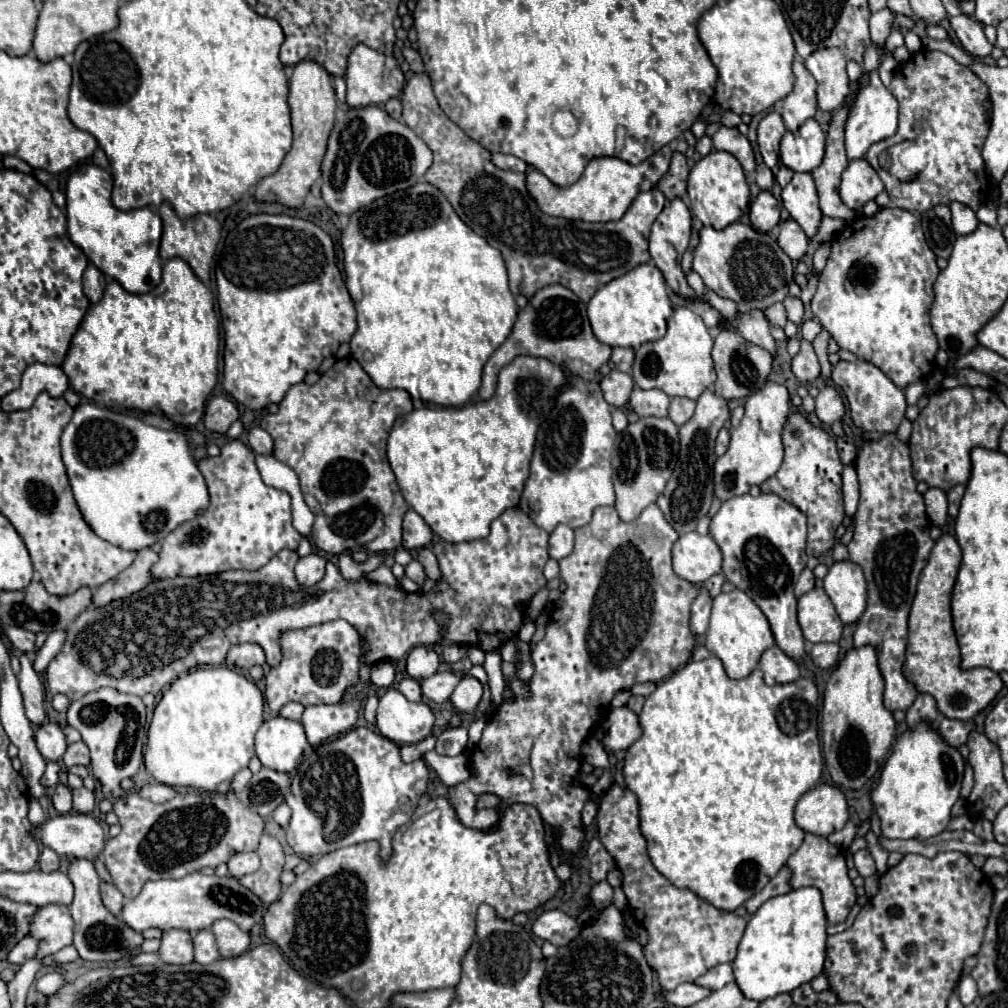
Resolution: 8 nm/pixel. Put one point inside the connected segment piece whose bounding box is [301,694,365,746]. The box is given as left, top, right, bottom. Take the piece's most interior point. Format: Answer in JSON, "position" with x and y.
{"position":[323,721]}

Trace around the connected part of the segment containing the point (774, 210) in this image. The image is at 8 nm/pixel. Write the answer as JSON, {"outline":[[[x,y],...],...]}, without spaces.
{"outline":[[[761,192],[749,206],[749,220],[751,226],[759,232],[769,232],[779,222],[779,200],[771,192]]]}

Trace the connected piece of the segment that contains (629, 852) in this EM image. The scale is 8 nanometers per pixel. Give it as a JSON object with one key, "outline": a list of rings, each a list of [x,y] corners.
{"outline":[[[613,784],[599,802],[599,840],[615,858],[615,864],[623,876],[623,892],[629,900],[629,908],[649,934],[649,940],[643,946],[645,960],[655,970],[659,986],[671,992],[683,982],[695,982],[717,964],[733,962],[747,920],[735,912],[715,908],[687,888],[673,886],[663,874],[657,872],[647,854],[647,840],[639,830],[637,806],[637,796],[629,788]]]}

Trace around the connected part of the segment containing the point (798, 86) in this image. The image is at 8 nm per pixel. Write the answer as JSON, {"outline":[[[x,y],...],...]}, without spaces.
{"outline":[[[801,58],[793,62],[793,74],[797,80],[791,94],[783,100],[785,104],[783,104],[783,114],[781,114],[787,130],[791,132],[795,132],[807,118],[813,118],[817,110],[817,100],[815,100],[817,84]]]}

